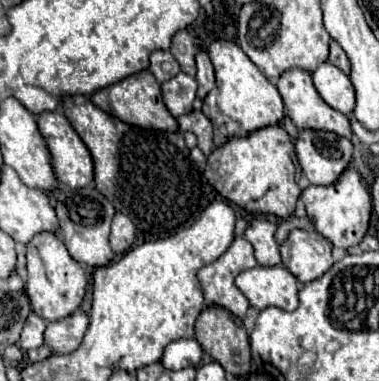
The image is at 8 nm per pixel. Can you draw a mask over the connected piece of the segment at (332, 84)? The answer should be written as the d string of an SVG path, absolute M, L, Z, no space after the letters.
M321 63L313 71L313 83L321 99L343 115L351 115L355 107L355 89L349 77L331 63Z

